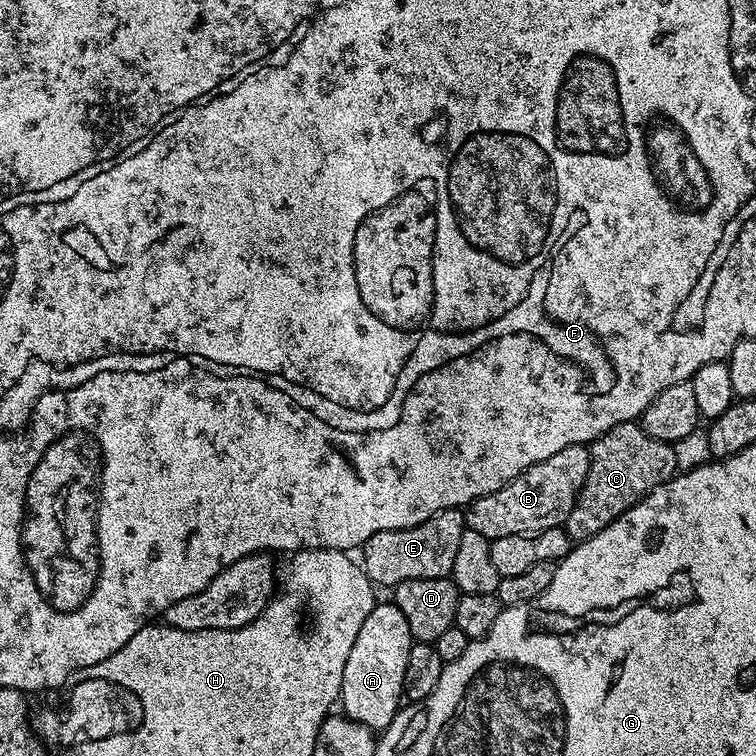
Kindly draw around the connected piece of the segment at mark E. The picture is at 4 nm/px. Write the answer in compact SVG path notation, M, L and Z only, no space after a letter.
M443 508L413 524L378 530L359 545L358 552L364 555L362 567L376 582L395 582L403 576L445 571L454 558L454 548L458 546L461 527L461 513L454 508Z

